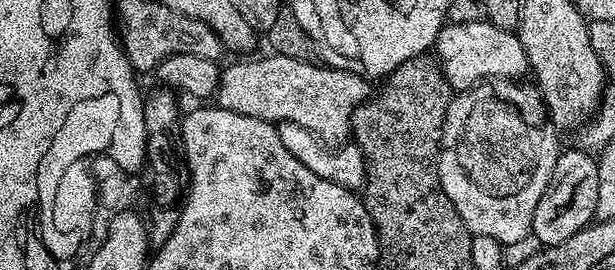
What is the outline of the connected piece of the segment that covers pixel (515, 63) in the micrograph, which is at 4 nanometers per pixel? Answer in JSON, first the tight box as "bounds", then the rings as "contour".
{"bounds":[435,20,529,92],"contour":[[[488,20],[471,23],[449,22],[442,28],[441,35],[436,40],[435,58],[450,91],[453,92],[469,90],[482,80],[495,78],[513,80],[521,76],[517,74],[529,70],[529,61],[516,33],[495,28]]]}

